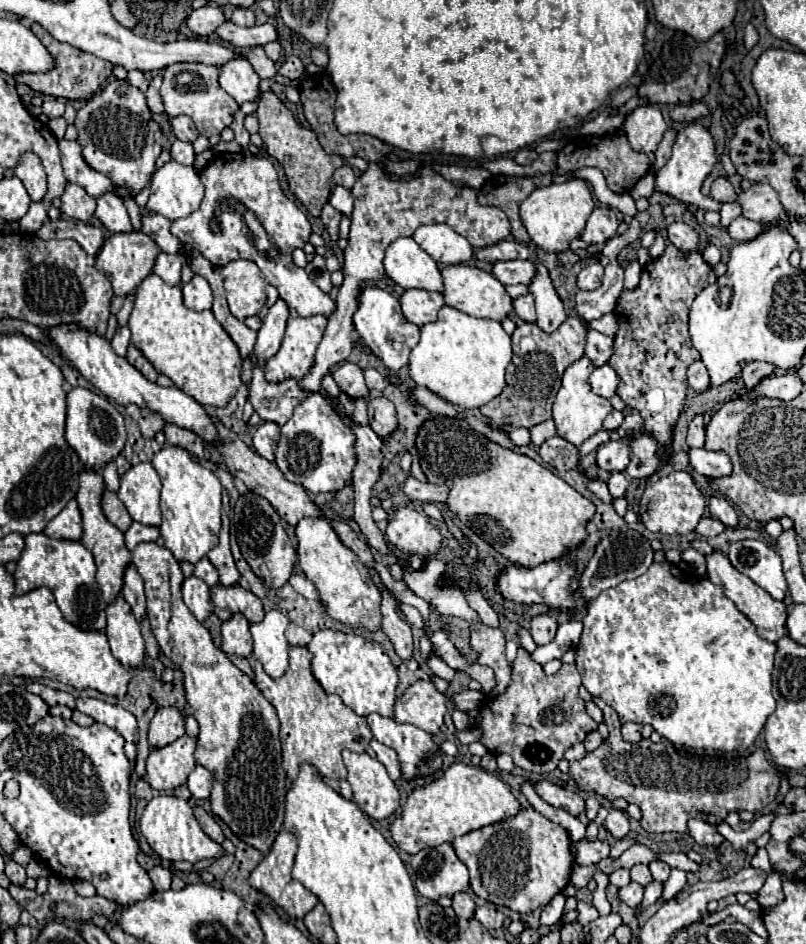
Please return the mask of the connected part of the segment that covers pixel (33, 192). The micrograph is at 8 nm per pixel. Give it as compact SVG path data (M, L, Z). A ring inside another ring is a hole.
M22 152L20 162L14 168L14 174L22 180L22 184L26 186L26 190L34 202L44 198L44 194L46 194L46 172L44 172L38 156L34 156L32 152Z

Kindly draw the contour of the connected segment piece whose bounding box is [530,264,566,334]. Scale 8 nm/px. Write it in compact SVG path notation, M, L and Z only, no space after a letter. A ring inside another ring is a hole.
M536 264L536 272L538 274L530 284L530 294L536 300L536 314L538 314L536 324L542 332L552 334L566 320L566 312L552 286L548 270L542 264Z

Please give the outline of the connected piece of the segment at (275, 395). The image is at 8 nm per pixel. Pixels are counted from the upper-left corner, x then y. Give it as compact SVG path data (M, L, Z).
M254 368L248 400L262 420L272 420L282 426L290 420L294 408L302 400L306 400L310 394L314 392L302 390L298 386L298 380L284 380L278 384L268 384L264 380L264 372L260 368Z

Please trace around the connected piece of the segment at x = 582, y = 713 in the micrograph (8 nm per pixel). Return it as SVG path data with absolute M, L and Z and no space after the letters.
M520 646L506 692L496 698L486 698L480 706L482 722L478 726L484 732L480 742L494 754L508 752L514 758L514 764L522 770L534 774L556 770L564 752L598 728L586 714L584 700L578 696L580 684L580 674L574 664L562 664L554 676L546 676L542 666Z

